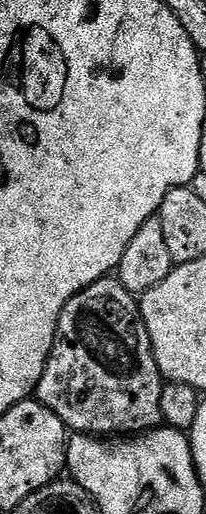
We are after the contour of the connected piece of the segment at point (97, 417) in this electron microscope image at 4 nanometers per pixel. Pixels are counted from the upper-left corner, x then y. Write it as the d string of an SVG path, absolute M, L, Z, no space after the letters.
M106 277L71 297L61 311L55 341L43 377L39 377L35 398L58 415L70 432L94 437L125 437L162 426L159 409L162 386L161 371L151 349L151 337L141 320L138 296L131 294L115 277Z

